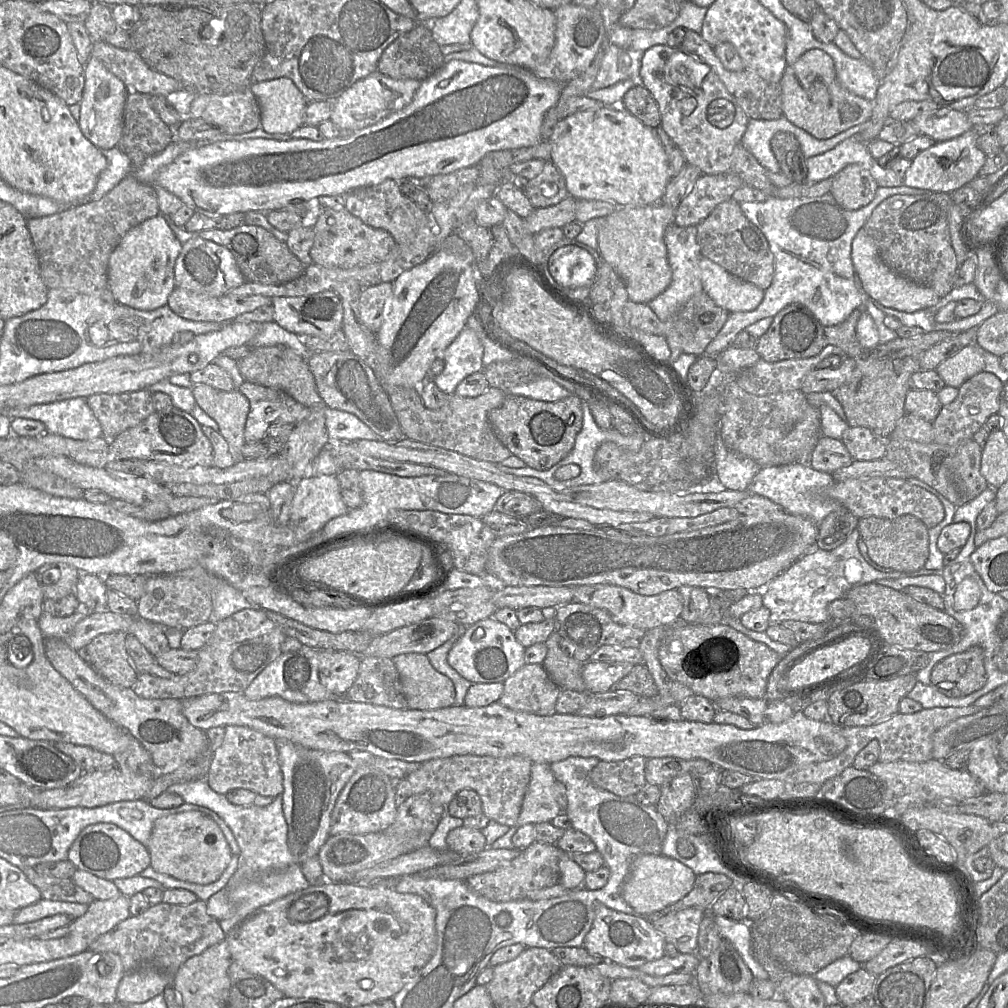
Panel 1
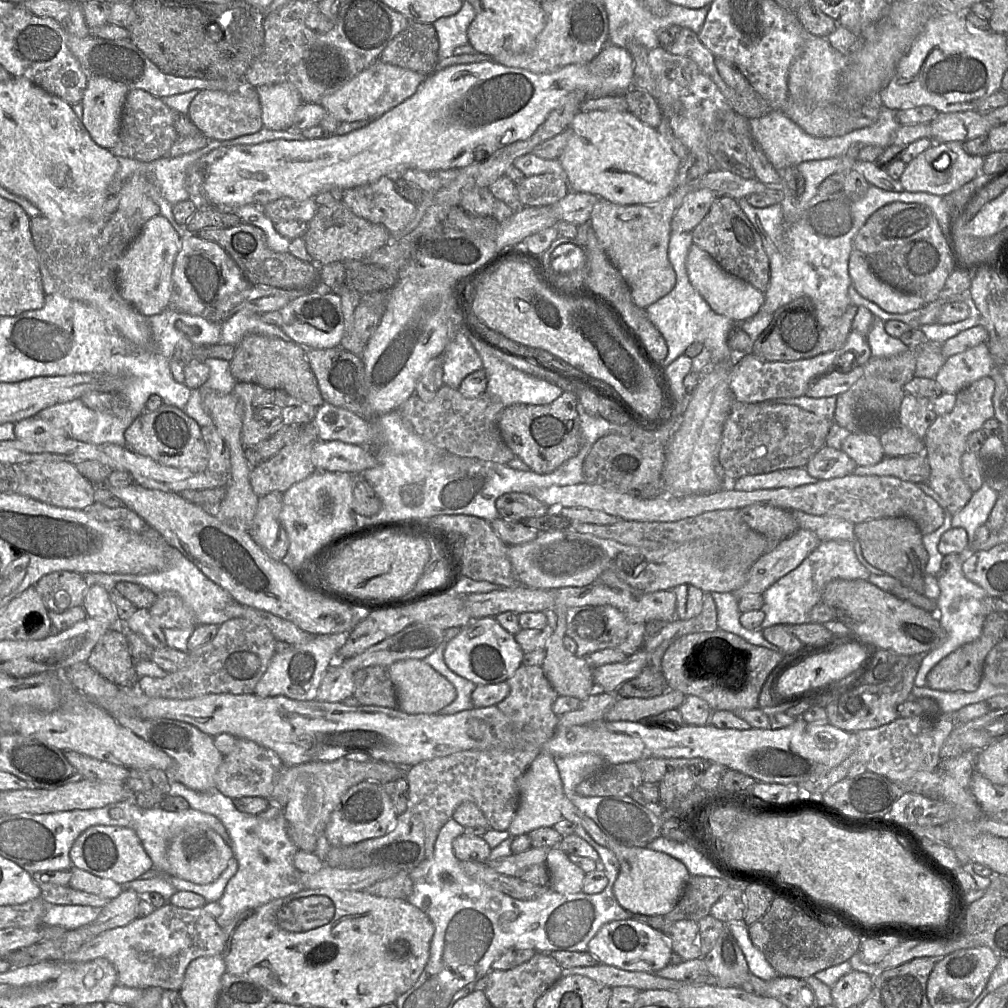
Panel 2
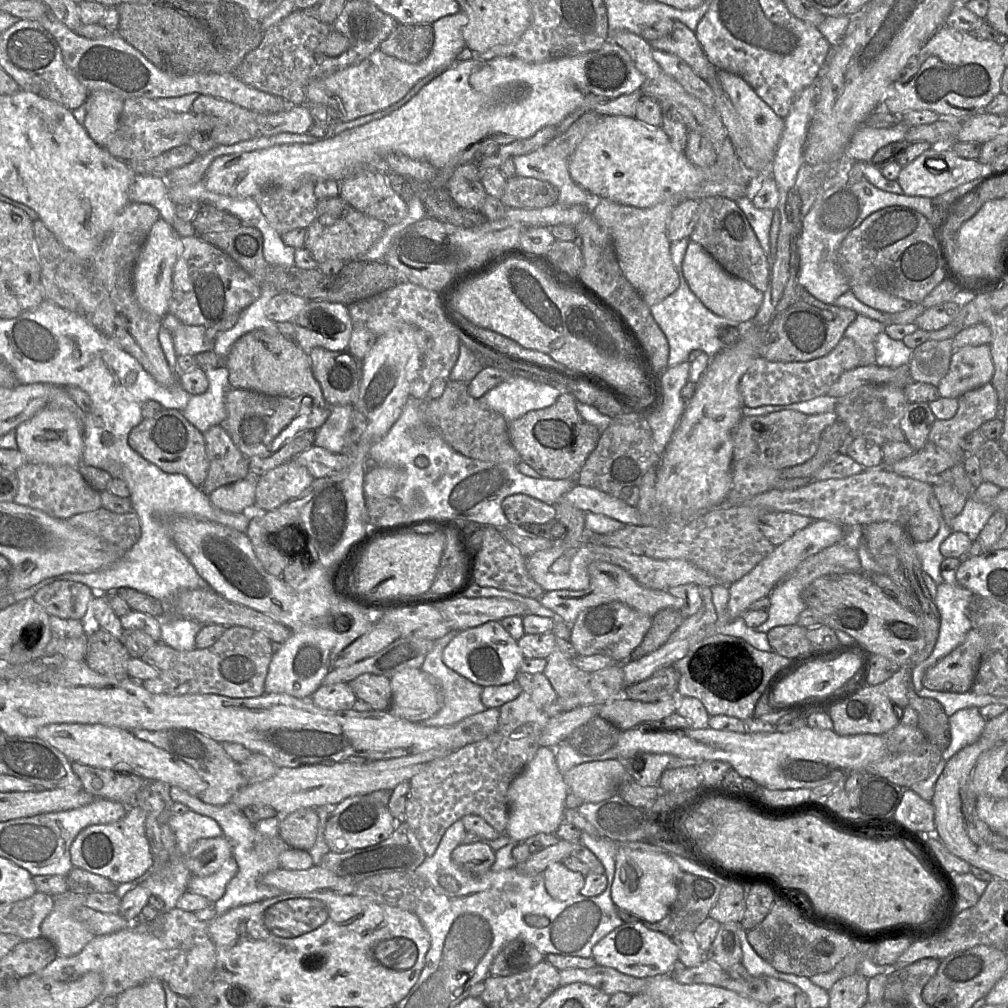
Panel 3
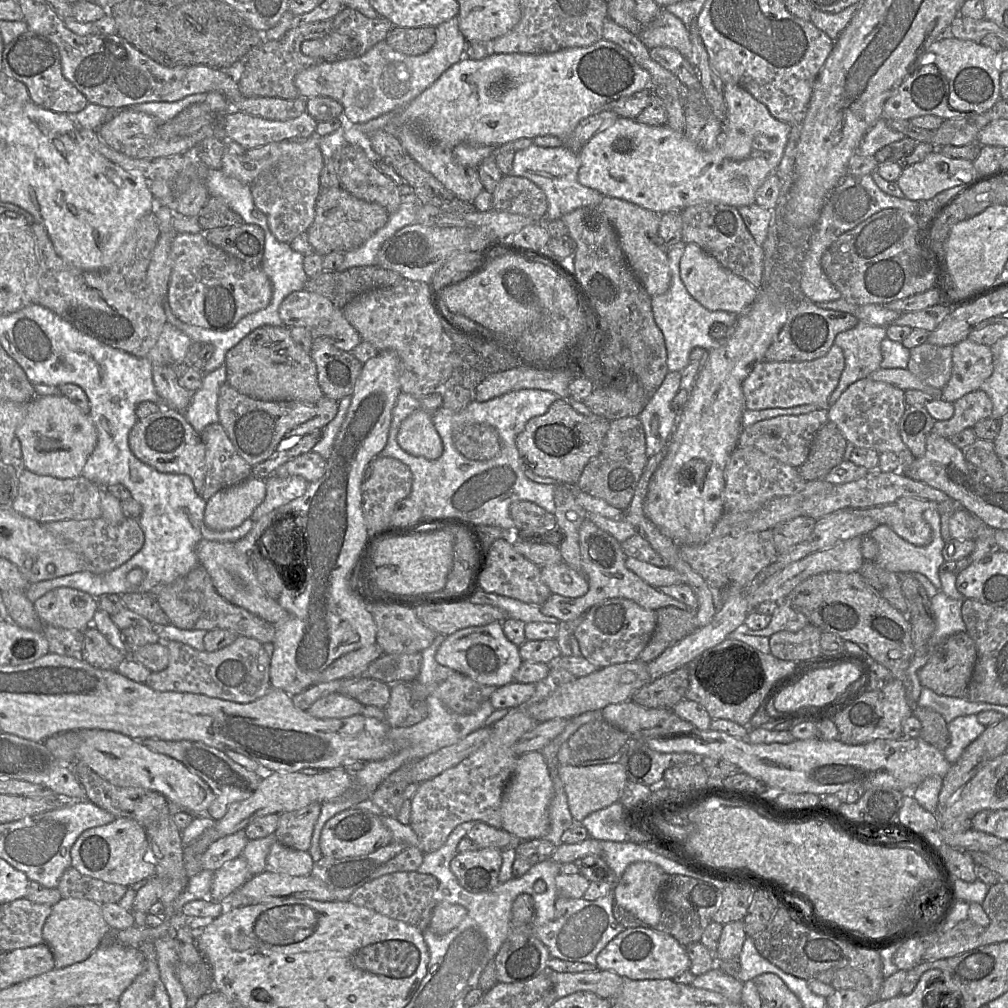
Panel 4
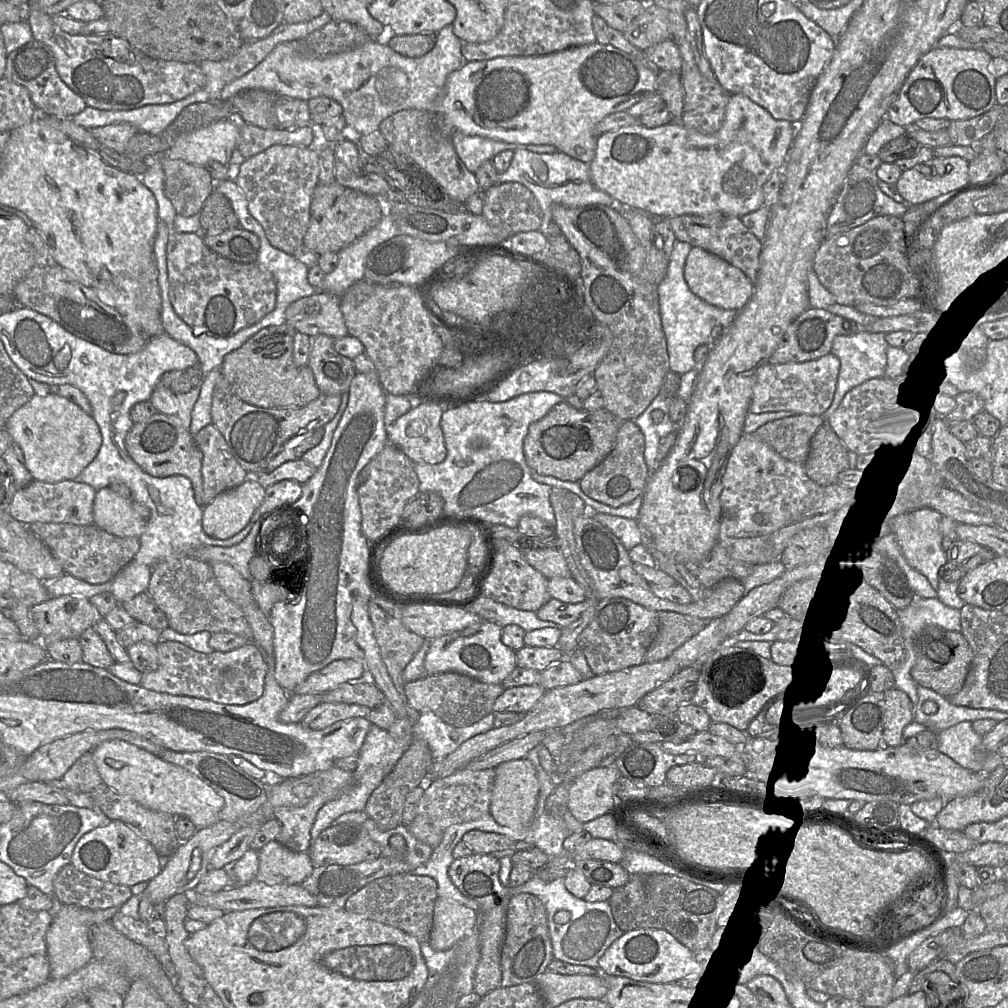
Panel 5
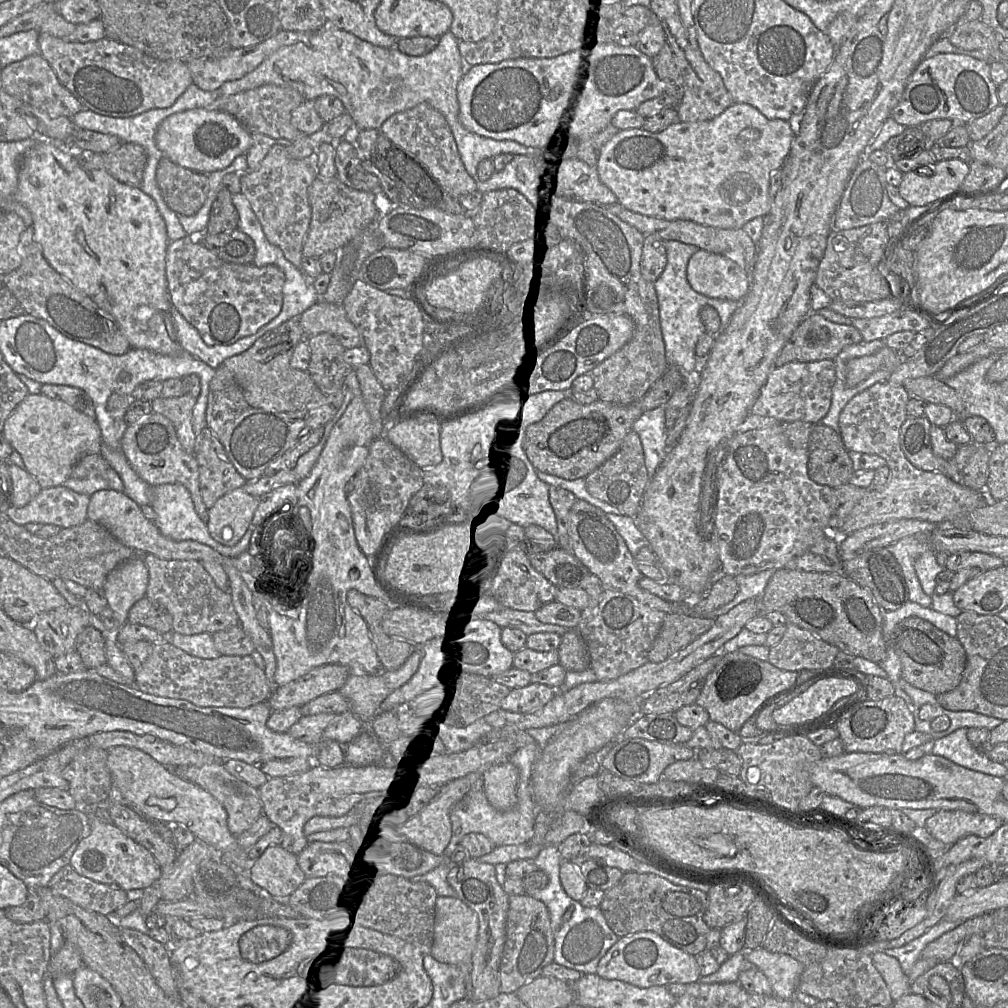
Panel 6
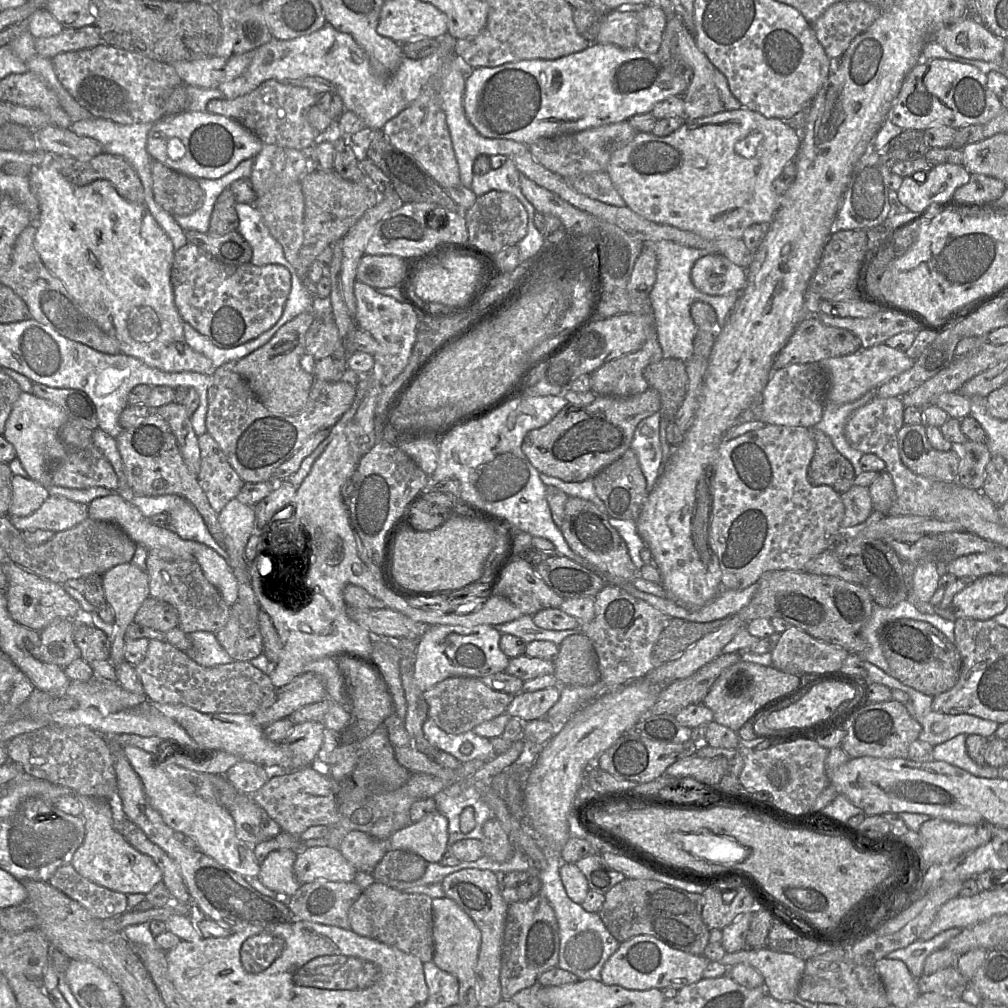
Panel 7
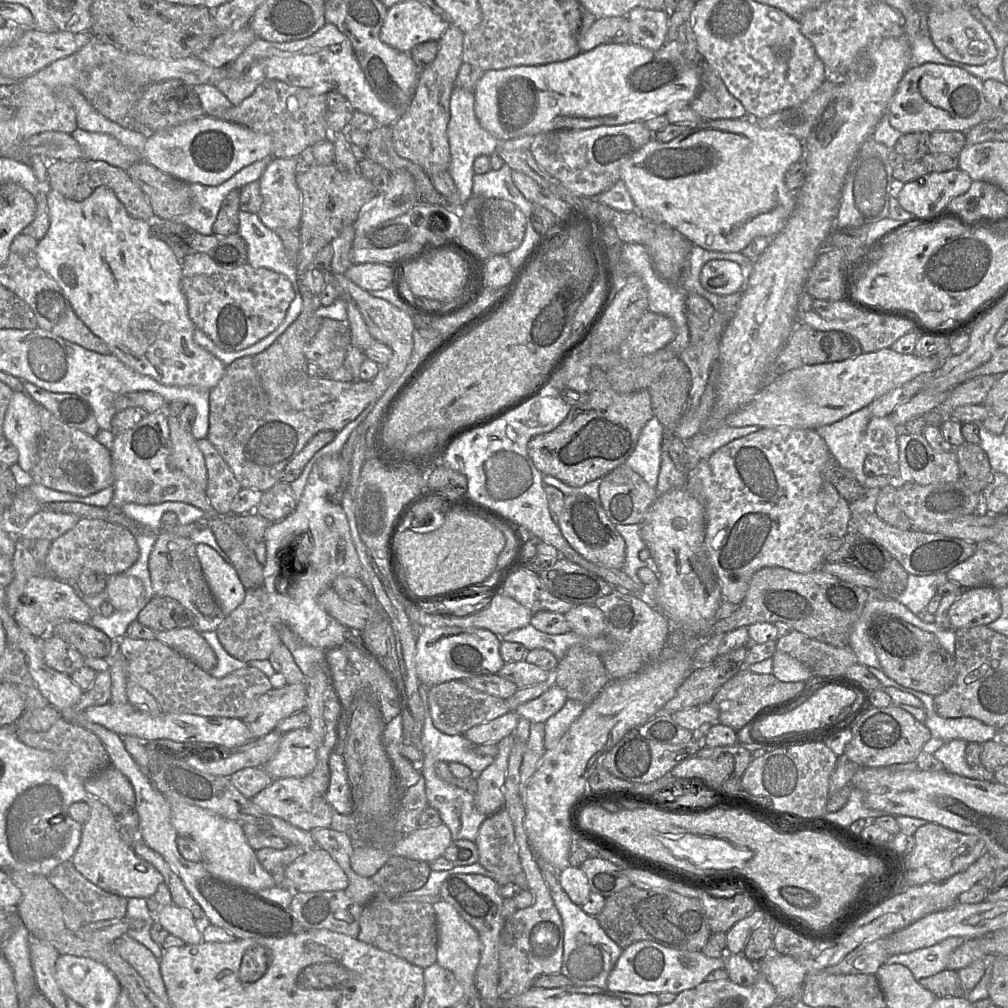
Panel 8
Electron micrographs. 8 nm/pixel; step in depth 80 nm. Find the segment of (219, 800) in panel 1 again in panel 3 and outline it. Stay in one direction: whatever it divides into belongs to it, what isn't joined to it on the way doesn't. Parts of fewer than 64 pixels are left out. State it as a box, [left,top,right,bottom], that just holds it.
[169,786,289,915]

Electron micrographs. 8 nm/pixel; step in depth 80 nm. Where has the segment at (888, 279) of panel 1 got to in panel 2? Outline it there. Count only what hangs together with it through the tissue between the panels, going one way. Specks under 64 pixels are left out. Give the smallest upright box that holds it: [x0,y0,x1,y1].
[849,248,924,313]

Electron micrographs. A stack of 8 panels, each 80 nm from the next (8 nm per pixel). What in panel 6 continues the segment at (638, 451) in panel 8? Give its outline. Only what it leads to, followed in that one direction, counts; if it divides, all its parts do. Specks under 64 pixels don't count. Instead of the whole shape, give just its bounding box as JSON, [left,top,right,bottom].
[632,405,669,481]

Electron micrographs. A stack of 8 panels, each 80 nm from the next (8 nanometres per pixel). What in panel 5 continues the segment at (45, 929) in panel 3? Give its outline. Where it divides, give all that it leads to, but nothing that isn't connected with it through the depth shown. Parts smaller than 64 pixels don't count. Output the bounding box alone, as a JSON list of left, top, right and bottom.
[46,904,120,978]

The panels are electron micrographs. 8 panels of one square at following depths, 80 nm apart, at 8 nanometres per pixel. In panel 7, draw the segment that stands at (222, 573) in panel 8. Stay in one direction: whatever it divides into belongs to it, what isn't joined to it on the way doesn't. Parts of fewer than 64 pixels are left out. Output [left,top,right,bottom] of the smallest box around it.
[194,545,238,607]

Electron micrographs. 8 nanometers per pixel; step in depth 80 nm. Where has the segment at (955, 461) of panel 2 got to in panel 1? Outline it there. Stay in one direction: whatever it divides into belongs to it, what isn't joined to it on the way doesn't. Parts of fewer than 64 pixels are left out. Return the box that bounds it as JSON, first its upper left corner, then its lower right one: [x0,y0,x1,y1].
[933,371,1004,446]

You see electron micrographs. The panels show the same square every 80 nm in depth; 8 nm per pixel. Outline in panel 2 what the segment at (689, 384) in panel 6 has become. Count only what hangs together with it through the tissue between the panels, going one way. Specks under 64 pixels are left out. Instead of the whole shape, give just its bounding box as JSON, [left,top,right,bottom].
[646,232,744,375]

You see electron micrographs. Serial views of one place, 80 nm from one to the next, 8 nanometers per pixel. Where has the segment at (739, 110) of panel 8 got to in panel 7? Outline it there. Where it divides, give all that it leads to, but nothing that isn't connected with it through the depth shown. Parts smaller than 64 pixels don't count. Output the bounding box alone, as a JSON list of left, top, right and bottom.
[678,28,743,119]

